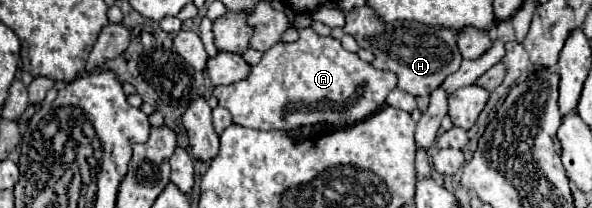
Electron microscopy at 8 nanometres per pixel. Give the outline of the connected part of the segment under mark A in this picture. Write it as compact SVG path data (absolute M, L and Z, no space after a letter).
M304 28L298 34L300 38L296 42L292 44L278 42L270 50L266 50L260 64L252 66L252 72L246 80L230 86L214 88L214 96L218 98L218 104L230 110L234 124L256 128L256 130L292 130L316 122L346 126L374 114L384 104L388 92L396 88L398 84L396 74L378 70L372 64L360 60L358 54L344 50L340 40L332 36L320 36L312 28Z

